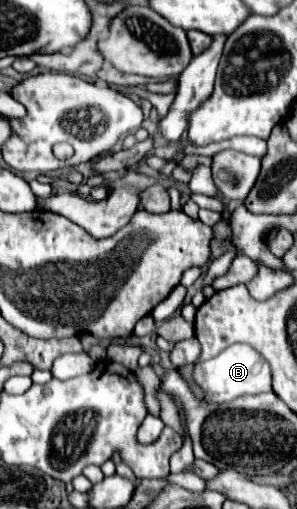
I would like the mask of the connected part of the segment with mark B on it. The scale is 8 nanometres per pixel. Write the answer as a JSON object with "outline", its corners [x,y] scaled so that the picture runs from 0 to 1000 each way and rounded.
{"outline":[[[785,676],[758,684],[731,703],[663,711],[650,727],[650,750],[677,762],[690,790],[751,794],[805,778],[906,770],[912,766],[912,723],[906,723],[906,711],[838,676]]]}

